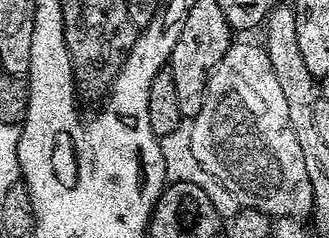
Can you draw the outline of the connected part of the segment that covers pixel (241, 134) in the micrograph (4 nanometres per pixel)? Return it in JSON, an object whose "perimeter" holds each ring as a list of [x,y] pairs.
{"perimeter":[[[236,42],[226,50],[226,54],[220,59],[218,66],[214,66],[214,70],[208,76],[202,110],[198,110],[198,114],[193,116],[192,120],[194,124],[192,142],[194,157],[201,163],[204,170],[208,170],[237,199],[241,208],[253,208],[259,212],[267,212],[273,218],[278,216],[299,216],[304,218],[313,211],[310,177],[306,174],[306,162],[302,159],[302,146],[298,146],[298,134],[294,134],[294,126],[290,126],[290,110],[286,106],[282,86],[278,82],[278,77],[274,74],[274,66],[270,66],[268,51],[263,46],[259,43],[240,44],[240,42]]]}

